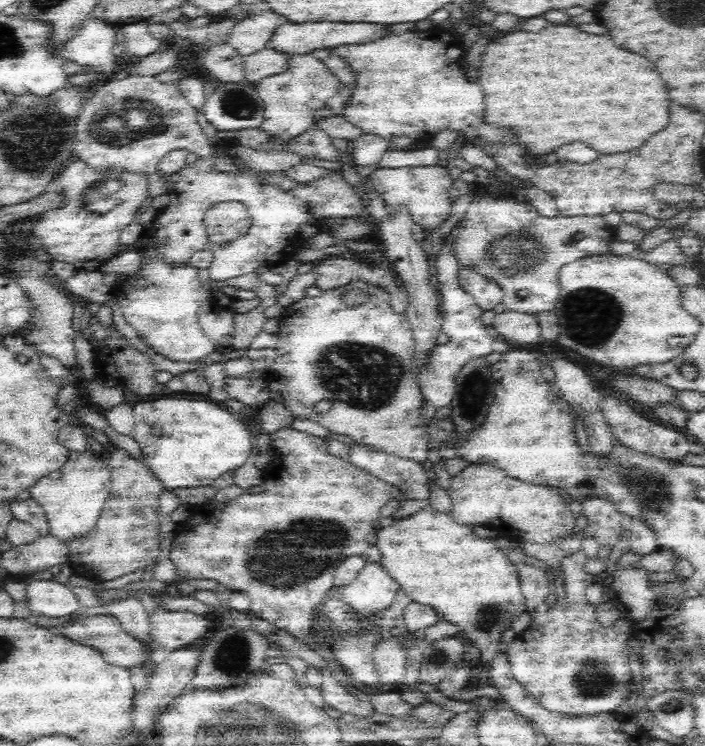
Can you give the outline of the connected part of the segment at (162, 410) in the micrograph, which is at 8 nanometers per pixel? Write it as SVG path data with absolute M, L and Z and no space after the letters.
M159 398L138 402L133 406L134 426L131 437L144 452L149 469L160 480L165 489L196 488L217 479L221 474L231 474L252 456L250 429L239 421L237 415L217 402L184 398Z

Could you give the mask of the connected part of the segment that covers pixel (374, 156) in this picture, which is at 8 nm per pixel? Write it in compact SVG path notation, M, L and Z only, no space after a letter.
M362 133L356 140L349 143L349 160L352 165L358 166L377 164L391 144L386 139L372 133Z

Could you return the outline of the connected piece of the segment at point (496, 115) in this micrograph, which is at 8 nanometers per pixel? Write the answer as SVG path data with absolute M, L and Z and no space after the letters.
M560 25L546 26L540 32L512 32L512 34L506 34L506 36L491 42L492 44L485 48L486 52L482 54L484 68L478 70L480 86L486 94L484 96L486 106L483 108L483 120L486 124L494 124L494 126L500 128L512 128L517 142L521 142L530 155L542 156L542 154L553 152L558 146L564 146L564 144L570 144L570 142L584 142L590 148L594 148L598 154L628 152L628 150L634 150L634 148L642 146L654 132L660 132L668 124L668 104L670 104L668 90L666 90L664 82L660 80L660 74L654 68L654 64L650 60L646 60L644 56L626 52L624 48L616 48L616 45L612 44L612 39L607 36L594 36L594 34L586 34L578 28L572 28L570 25Z

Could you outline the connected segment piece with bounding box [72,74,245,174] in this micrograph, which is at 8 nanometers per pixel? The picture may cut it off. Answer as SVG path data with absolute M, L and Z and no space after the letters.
M128 75L128 78L110 81L98 86L94 95L88 99L78 113L73 138L73 154L77 160L85 162L90 168L115 168L124 172L141 172L152 174L157 172L160 159L173 150L187 150L199 157L214 158L213 168L219 172L240 172L244 168L233 165L232 158L213 152L212 144L198 124L198 116L192 105L184 99L176 82L163 84L154 78Z

